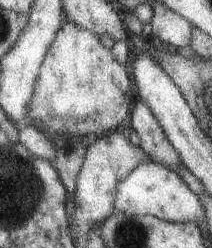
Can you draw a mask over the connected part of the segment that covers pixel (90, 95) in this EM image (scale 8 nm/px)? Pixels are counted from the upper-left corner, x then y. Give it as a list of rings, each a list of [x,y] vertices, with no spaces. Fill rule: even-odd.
[[[65,21],[41,60],[25,119],[42,134],[47,131],[73,133],[81,137],[101,136],[126,123],[132,103],[123,65],[115,61],[111,51],[103,47],[93,31]]]

